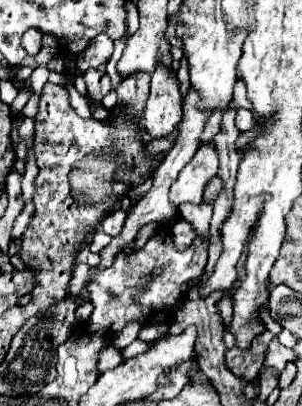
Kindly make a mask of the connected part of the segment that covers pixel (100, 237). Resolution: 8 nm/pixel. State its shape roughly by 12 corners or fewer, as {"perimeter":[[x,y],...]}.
{"perimeter":[[101,228],[88,246],[92,253],[99,253],[110,244],[112,237]]}

